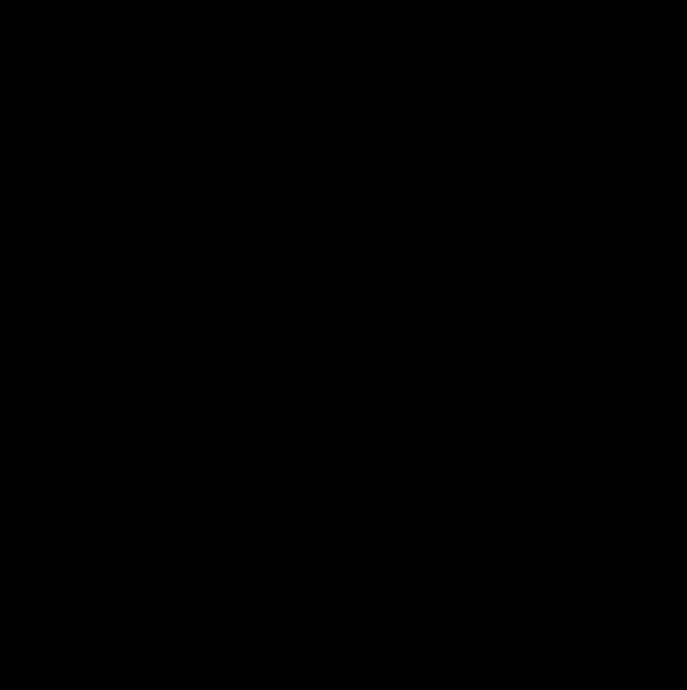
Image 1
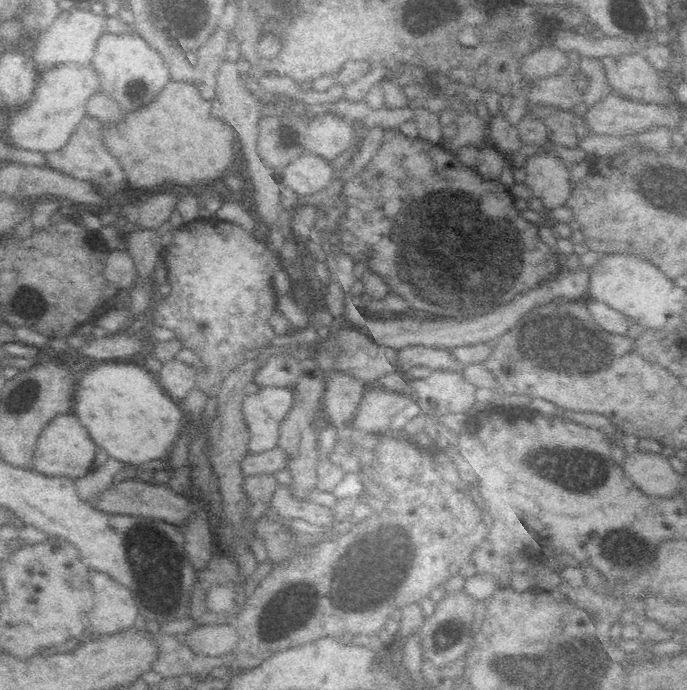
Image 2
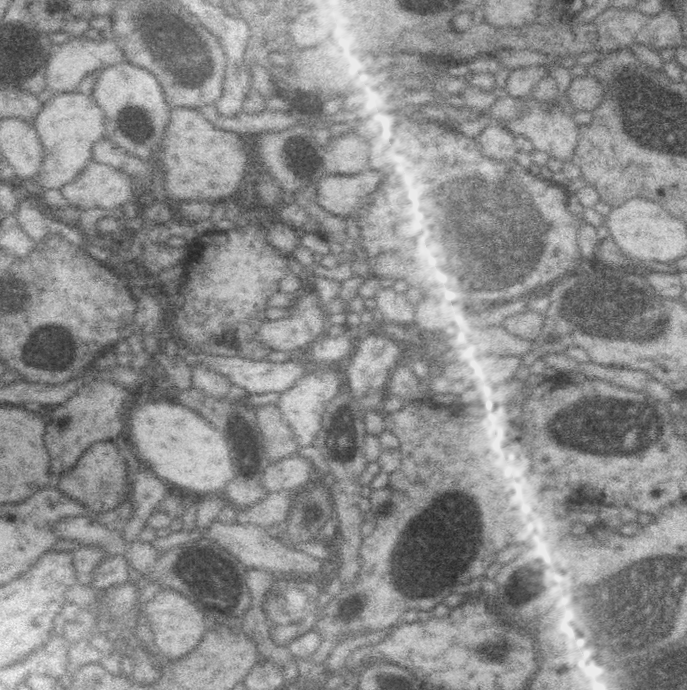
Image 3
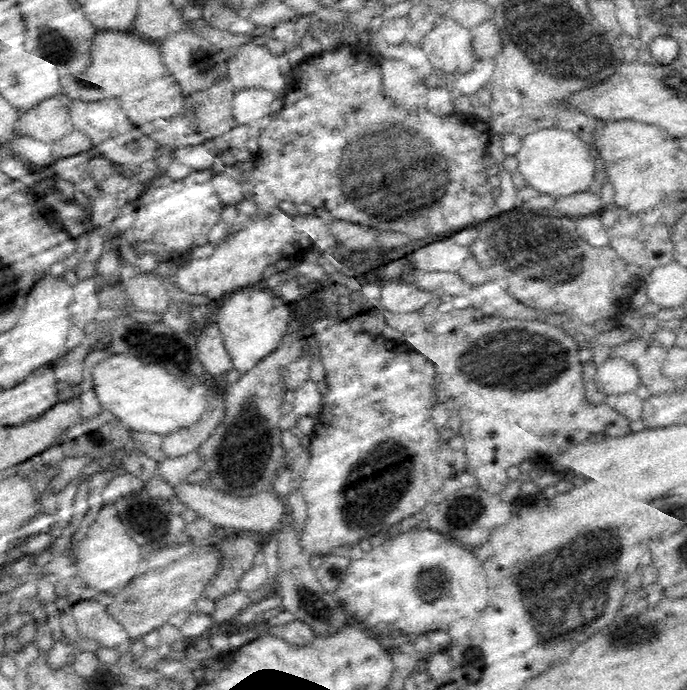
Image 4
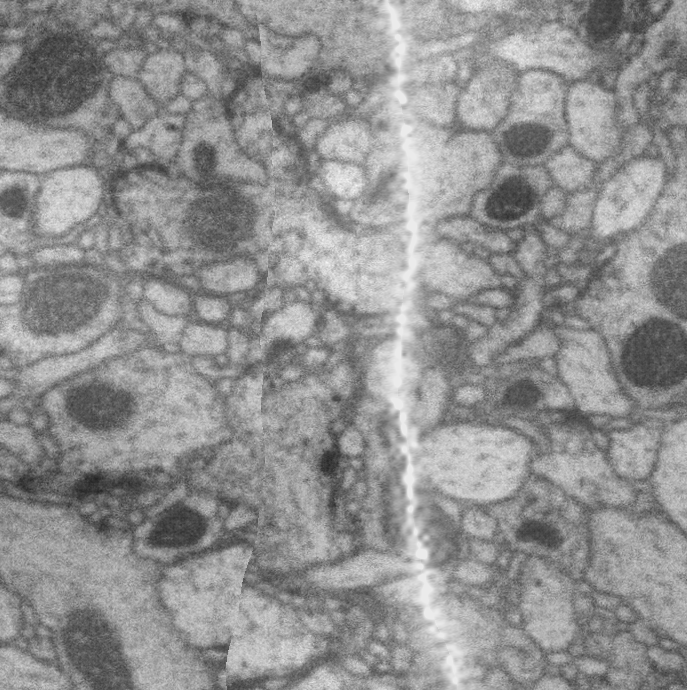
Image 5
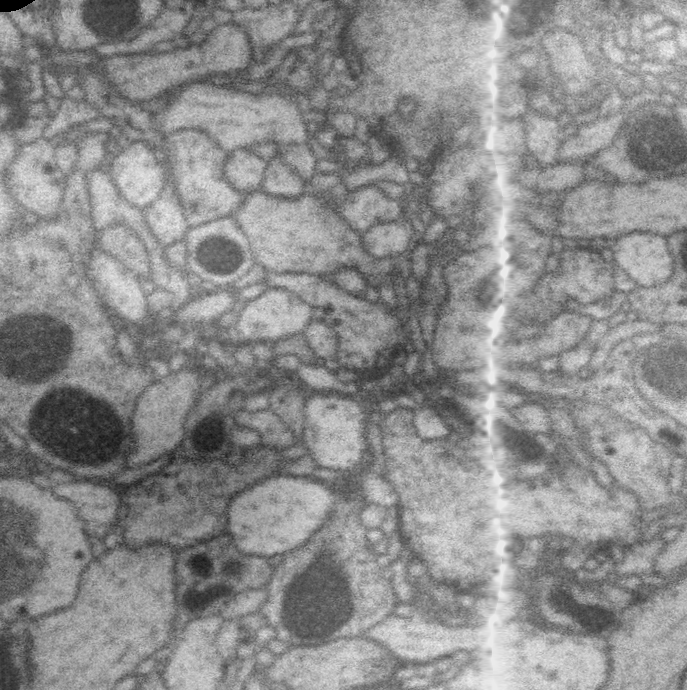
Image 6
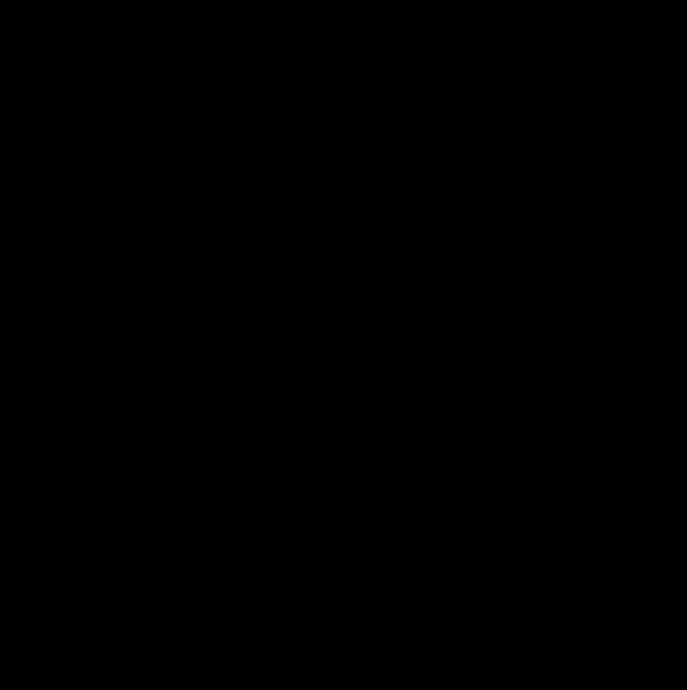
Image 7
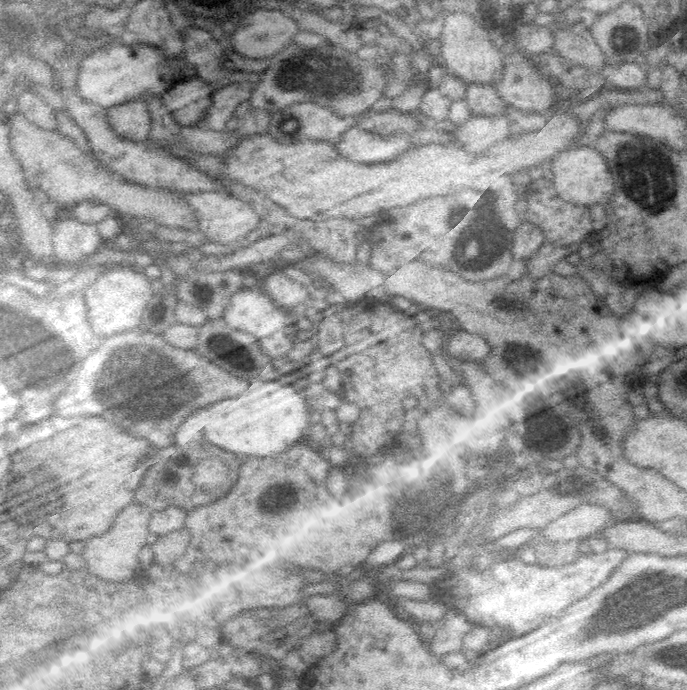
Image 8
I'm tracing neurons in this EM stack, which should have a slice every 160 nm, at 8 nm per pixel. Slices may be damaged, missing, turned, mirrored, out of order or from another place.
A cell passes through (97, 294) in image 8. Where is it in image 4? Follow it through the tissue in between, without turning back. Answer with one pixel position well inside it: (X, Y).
(39, 339)

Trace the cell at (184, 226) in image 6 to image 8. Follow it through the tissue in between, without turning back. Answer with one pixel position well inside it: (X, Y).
(134, 118)

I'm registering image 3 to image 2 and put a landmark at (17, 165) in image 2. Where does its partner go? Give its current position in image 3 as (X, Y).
(22, 214)

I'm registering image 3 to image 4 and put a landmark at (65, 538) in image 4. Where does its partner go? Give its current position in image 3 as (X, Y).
(126, 596)

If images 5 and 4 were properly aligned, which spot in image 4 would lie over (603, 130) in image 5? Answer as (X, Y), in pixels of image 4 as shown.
(30, 63)

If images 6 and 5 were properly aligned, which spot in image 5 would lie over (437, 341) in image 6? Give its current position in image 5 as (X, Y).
(290, 273)

